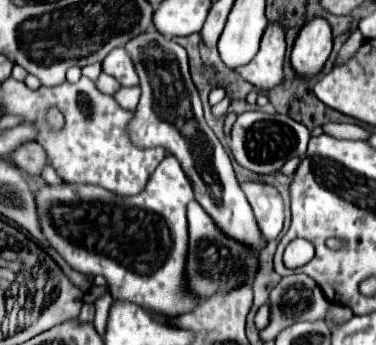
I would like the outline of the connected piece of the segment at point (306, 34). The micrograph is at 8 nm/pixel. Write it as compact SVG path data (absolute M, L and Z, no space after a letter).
M310 17L292 47L292 67L300 75L316 75L332 51L332 27L324 17Z

